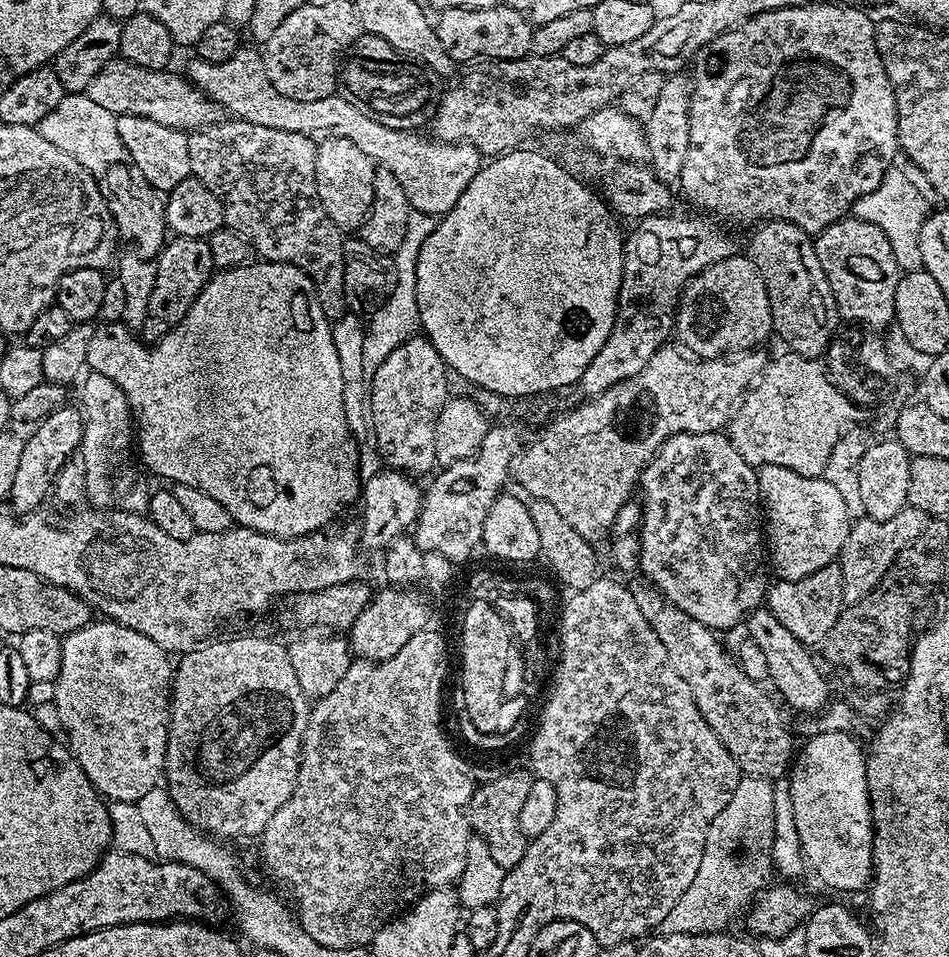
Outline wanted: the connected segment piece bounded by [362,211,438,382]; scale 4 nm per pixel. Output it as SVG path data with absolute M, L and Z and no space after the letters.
M412 212L410 222L406 222L406 238L402 238L402 246L394 254L396 262L396 285L386 298L386 302L371 316L367 317L364 329L364 341L362 342L362 370L365 381L371 382L378 366L386 362L393 350L398 350L402 342L406 342L417 329L420 328L420 311L418 310L418 298L416 297L416 259L418 250L422 250L422 242L430 238L430 234L436 228L437 217L427 216L421 212Z

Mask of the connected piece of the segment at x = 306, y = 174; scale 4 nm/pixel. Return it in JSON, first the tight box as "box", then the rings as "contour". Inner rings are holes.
{"box":[188,118,346,322],"contour":[[[228,118],[223,122],[217,123],[211,129],[212,137],[204,140],[205,133],[200,130],[193,131],[188,136],[190,170],[192,176],[197,180],[201,180],[210,191],[224,203],[224,223],[234,232],[248,239],[252,244],[253,253],[257,257],[263,258],[265,261],[271,262],[276,266],[291,266],[293,268],[303,268],[304,273],[309,276],[314,285],[314,291],[320,299],[320,305],[324,307],[324,313],[329,322],[335,322],[345,315],[346,305],[344,303],[344,245],[346,243],[345,233],[340,227],[333,222],[330,214],[326,214],[326,210],[322,206],[322,202],[318,198],[318,190],[316,189],[316,179],[314,178],[314,162],[316,161],[316,145],[317,141],[310,136],[302,134],[294,134],[286,130],[270,130],[262,126],[254,126],[245,120],[237,120]]]}

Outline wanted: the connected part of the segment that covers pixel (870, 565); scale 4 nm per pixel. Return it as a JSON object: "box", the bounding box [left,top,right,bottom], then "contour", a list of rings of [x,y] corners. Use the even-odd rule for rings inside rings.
{"box":[838,508,929,605],"contour":[[[903,508],[894,514],[894,518],[885,520],[870,520],[860,518],[860,521],[853,523],[846,534],[846,542],[842,546],[838,563],[842,570],[842,582],[844,583],[844,602],[845,605],[853,604],[868,594],[874,586],[890,570],[894,558],[926,530],[929,516],[918,508]]]}

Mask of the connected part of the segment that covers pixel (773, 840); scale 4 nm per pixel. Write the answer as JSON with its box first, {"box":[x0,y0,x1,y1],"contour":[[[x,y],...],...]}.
{"box":[658,776,806,935],"contour":[[[762,776],[741,777],[730,802],[708,827],[702,863],[698,866],[694,882],[682,894],[674,910],[670,910],[660,923],[658,930],[661,935],[719,933],[767,885],[772,864],[784,878],[800,876],[806,872],[798,828],[795,826],[791,790],[787,783],[780,782],[776,785]]]}

